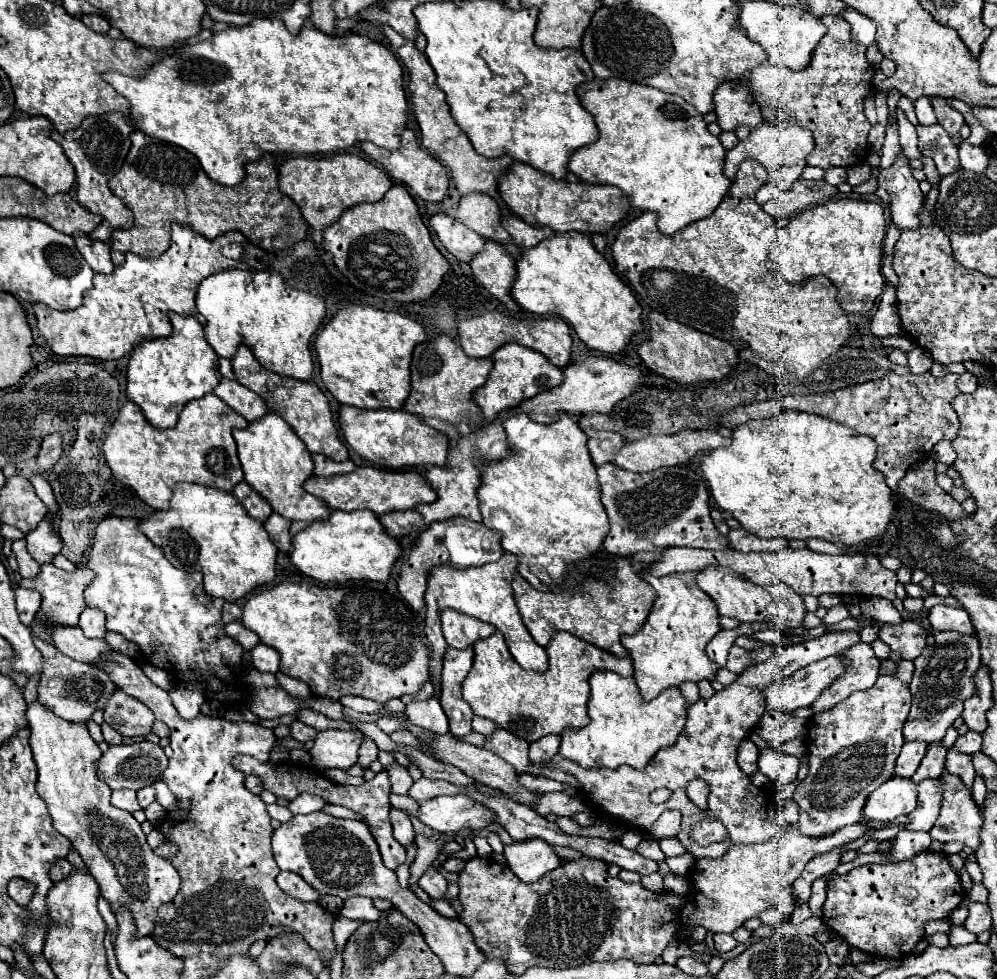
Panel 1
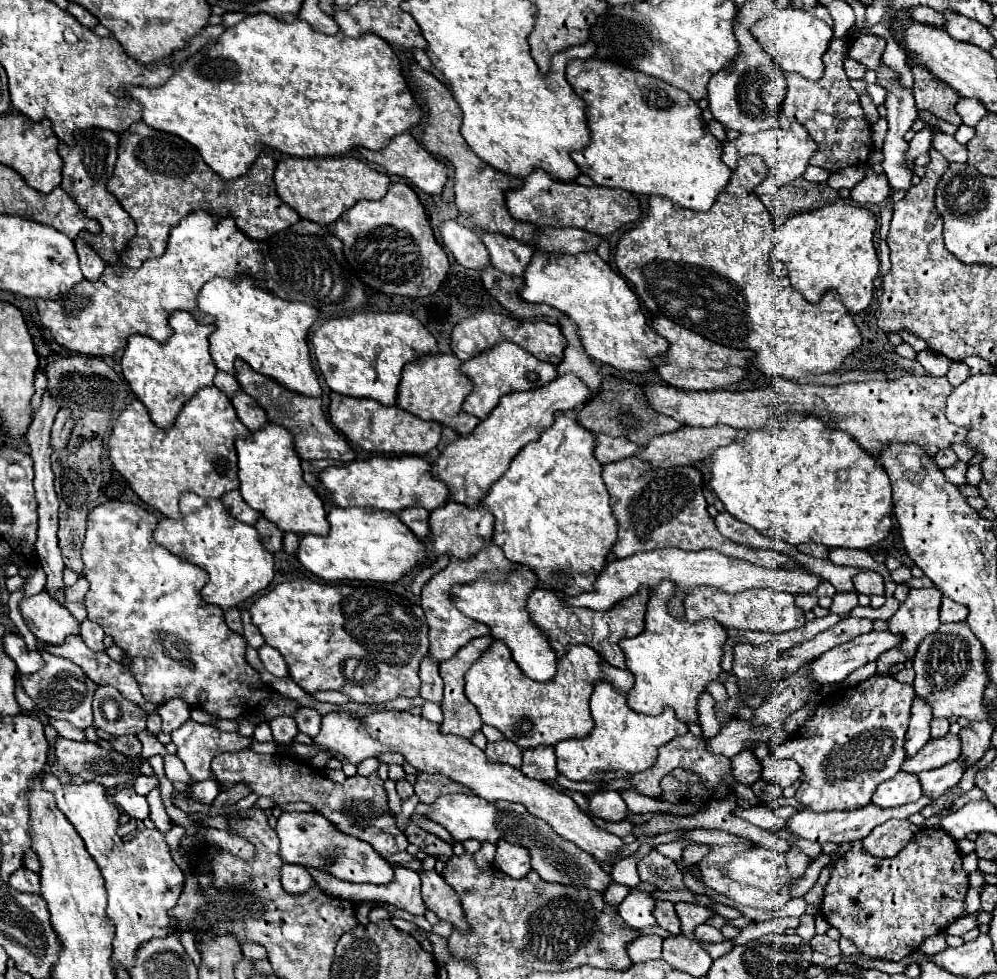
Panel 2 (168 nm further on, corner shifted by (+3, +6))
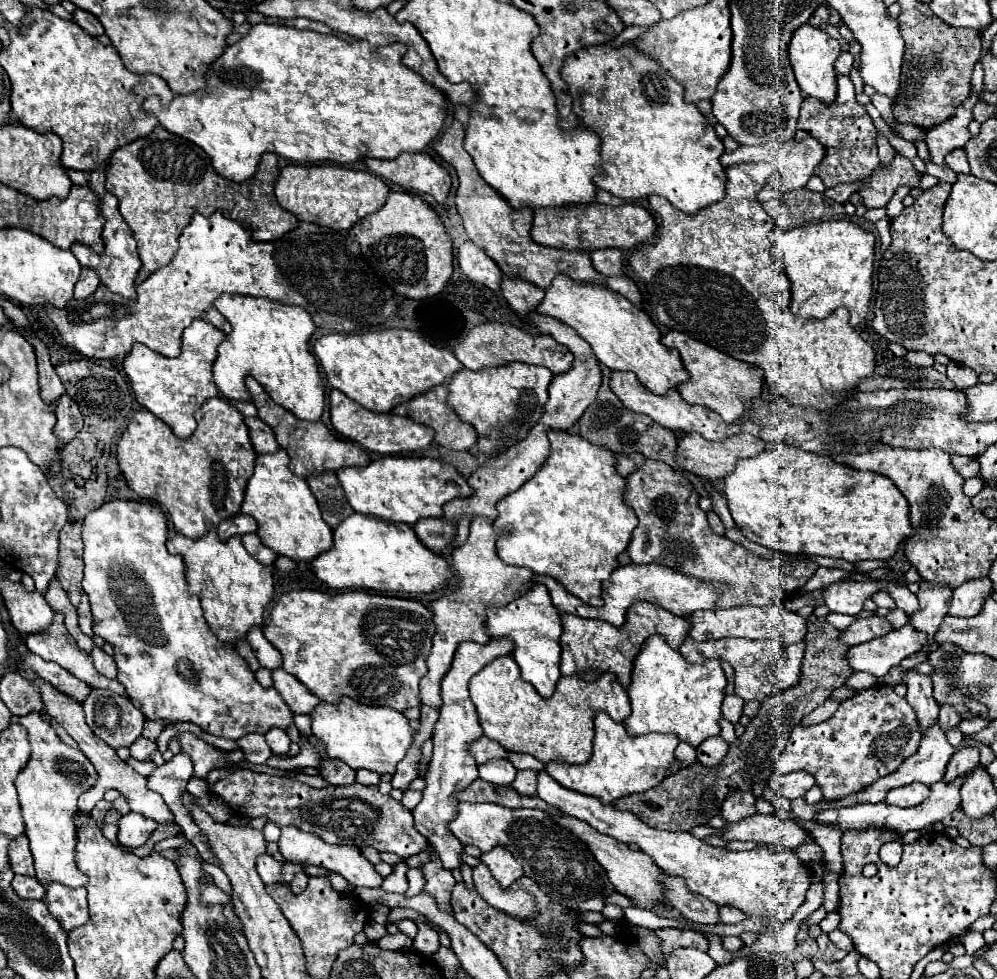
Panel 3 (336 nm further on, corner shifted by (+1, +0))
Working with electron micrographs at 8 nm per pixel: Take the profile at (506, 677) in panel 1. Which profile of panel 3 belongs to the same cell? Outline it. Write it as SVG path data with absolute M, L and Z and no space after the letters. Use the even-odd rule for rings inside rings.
M499 657L475 673L469 691L487 737L499 741L507 751L533 755L543 763L587 763L592 754L595 715L603 711L617 723L631 715L627 691L613 673L605 673L591 683L577 677L561 677L555 695L545 699L531 683L521 679L519 665L511 657Z

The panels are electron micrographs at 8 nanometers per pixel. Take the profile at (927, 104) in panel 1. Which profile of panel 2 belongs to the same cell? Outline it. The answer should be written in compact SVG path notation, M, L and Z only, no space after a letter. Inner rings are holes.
M925 125L921 131L917 131L915 133L915 137L909 141L909 157L907 157L907 161L911 163L911 167L913 167L913 159L917 157L917 155L923 155L923 153L929 153L929 149L931 149L931 127L929 125Z

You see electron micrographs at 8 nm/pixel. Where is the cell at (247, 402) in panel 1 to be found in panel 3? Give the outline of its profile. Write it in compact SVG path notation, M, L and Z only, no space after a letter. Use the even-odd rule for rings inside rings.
M249 417L245 423L249 427L249 437L251 437L251 443L253 443L253 449L257 455L275 453L279 449L271 427L265 425L259 417Z

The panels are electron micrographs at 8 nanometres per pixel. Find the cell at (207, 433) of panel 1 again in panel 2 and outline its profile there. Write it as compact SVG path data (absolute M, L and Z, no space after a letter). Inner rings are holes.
M217 387L199 389L181 409L171 429L159 429L145 409L145 405L135 399L127 409L117 417L111 437L109 437L109 457L113 467L129 481L131 489L149 505L157 507L165 517L179 519L179 495L183 491L193 491L201 497L221 497L231 489L239 487L237 481L237 453L235 453L235 437L249 435L249 429L239 421L229 397L221 393Z

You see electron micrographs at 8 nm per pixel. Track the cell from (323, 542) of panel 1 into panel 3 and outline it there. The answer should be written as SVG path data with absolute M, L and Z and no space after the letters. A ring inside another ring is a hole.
M353 513L333 531L333 549L321 553L311 565L321 581L333 589L369 589L377 593L419 595L455 585L455 571L449 563L431 553L405 523L381 521L369 515Z

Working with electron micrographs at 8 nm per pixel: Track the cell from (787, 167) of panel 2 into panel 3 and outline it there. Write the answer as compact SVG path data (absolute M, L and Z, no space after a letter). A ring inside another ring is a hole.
M807 137L803 141L785 141L785 143L783 141L771 141L771 143L757 145L757 147L741 145L731 153L723 153L721 155L721 165L731 167L735 163L745 163L745 161L769 163L781 175L781 193L787 193L787 191L795 191L795 189L805 187L809 177L815 173L815 167L823 161L823 157L825 157L825 147L819 141L815 141L813 137Z

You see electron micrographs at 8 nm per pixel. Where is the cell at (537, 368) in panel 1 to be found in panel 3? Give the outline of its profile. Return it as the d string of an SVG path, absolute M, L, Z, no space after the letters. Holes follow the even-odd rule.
M511 363L503 367L487 367L479 371L461 369L449 381L449 397L447 405L459 415L461 421L467 421L477 431L477 455L491 455L495 447L499 447L497 439L505 439L503 443L515 443L525 439L529 429L513 429L525 423L533 423L541 419L543 405L549 399L547 387L553 379L553 373L547 367Z

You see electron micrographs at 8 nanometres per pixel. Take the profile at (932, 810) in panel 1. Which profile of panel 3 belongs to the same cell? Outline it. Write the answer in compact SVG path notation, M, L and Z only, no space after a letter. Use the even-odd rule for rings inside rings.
M963 747L959 751L955 751L955 755L951 757L949 765L947 765L947 773L945 773L945 781L957 779L961 775L965 775L967 771L971 771L971 767L975 767L975 763L979 763L979 749L977 747Z

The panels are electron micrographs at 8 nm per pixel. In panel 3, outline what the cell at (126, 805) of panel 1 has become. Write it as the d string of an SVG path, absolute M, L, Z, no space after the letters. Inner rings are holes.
M127 813L119 821L119 835L117 841L127 847L139 847L149 841L153 831L157 829L157 821L143 817L139 813Z

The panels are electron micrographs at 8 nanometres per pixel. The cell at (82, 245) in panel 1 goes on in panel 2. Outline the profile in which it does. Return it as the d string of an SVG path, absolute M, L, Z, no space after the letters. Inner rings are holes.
M75 239L75 249L77 249L77 255L79 255L79 261L81 261L81 271L85 275L85 279L89 281L97 281L105 269L105 261L101 259L101 255L95 253L95 249L85 243L83 239Z

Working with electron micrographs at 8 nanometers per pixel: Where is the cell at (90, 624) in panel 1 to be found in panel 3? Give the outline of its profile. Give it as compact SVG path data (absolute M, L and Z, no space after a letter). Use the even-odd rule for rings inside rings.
M95 647L95 649L91 651L91 657L93 657L93 661L95 661L95 669L97 669L101 675L105 675L105 677L109 677L109 679L115 679L115 677L117 677L117 667L115 667L113 657L109 657L107 653L103 653L101 647Z

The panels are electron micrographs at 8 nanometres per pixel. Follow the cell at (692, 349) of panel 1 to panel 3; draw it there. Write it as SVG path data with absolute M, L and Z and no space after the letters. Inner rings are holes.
M669 331L667 335L663 335L661 343L679 351L683 365L691 375L691 379L687 383L681 383L677 387L677 391L681 393L681 397L687 403L713 409L721 415L723 421L733 423L735 419L739 419L739 415L743 415L751 409L751 403L743 403L743 401L759 399L761 385L763 385L763 371L759 367L731 359L729 355L725 355L701 341L695 341L693 337L685 335L681 331Z

